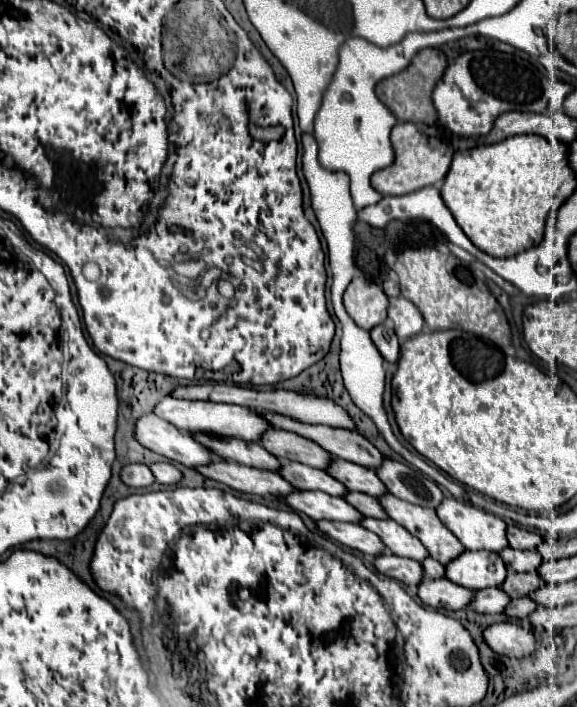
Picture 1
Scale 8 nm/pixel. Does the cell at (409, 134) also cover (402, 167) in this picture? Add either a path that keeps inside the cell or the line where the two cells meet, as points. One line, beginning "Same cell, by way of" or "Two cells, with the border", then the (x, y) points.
Same cell, by way of (410, 150)

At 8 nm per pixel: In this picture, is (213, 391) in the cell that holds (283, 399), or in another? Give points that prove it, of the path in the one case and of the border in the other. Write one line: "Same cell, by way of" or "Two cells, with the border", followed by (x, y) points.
Same cell, by way of (248, 401)

